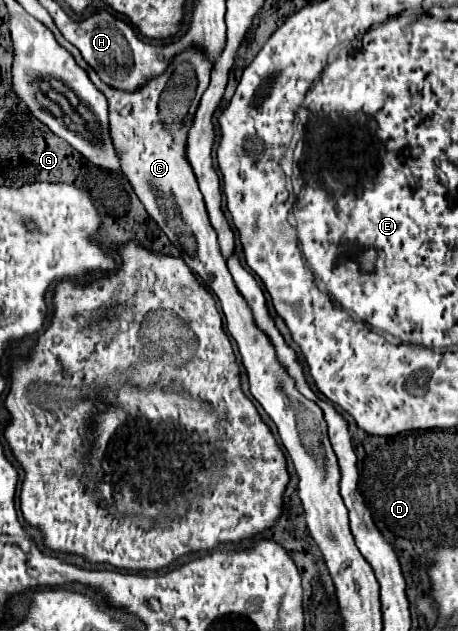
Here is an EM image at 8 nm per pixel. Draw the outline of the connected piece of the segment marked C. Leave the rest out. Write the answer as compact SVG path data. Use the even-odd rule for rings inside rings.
M188 49L178 55L164 75L152 79L144 89L134 93L116 91L104 85L100 79L92 81L96 89L100 89L100 93L104 93L108 99L112 145L120 157L122 173L130 181L148 215L166 233L170 243L184 253L180 255L184 263L198 277L202 277L202 281L220 299L222 311L226 315L228 333L238 343L242 363L248 371L250 393L276 423L282 445L286 447L300 475L298 495L306 511L308 531L322 551L324 563L336 587L340 609L380 609L378 581L374 577L372 567L358 551L350 533L348 509L340 497L338 487L340 467L326 435L324 413L314 401L306 399L296 389L292 377L278 361L276 349L272 349L272 341L268 341L268 335L264 335L262 329L258 329L258 325L252 321L252 309L248 309L248 303L244 301L244 297L240 297L240 291L232 281L232 275L220 253L216 231L208 221L208 211L198 189L196 175L192 173L192 167L186 161L184 149L188 129L192 127L192 117L198 109L200 97L210 83L210 61L206 59L206 55L194 55L194 51L196 49ZM198 63L204 65L202 81L196 75L196 71L200 71ZM162 93L166 97L166 103L172 105L170 115L160 113ZM162 203L174 203L174 207L164 207Z

